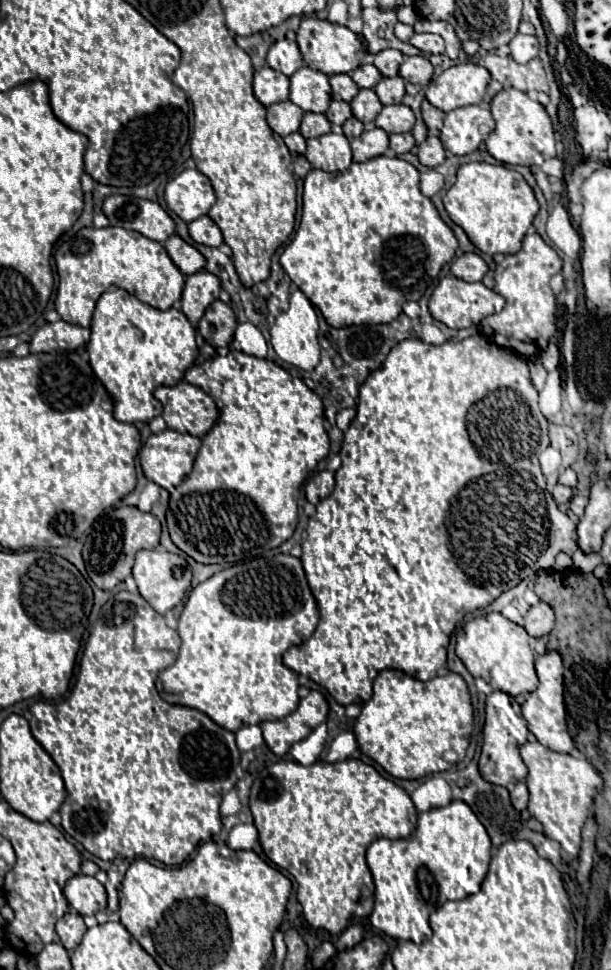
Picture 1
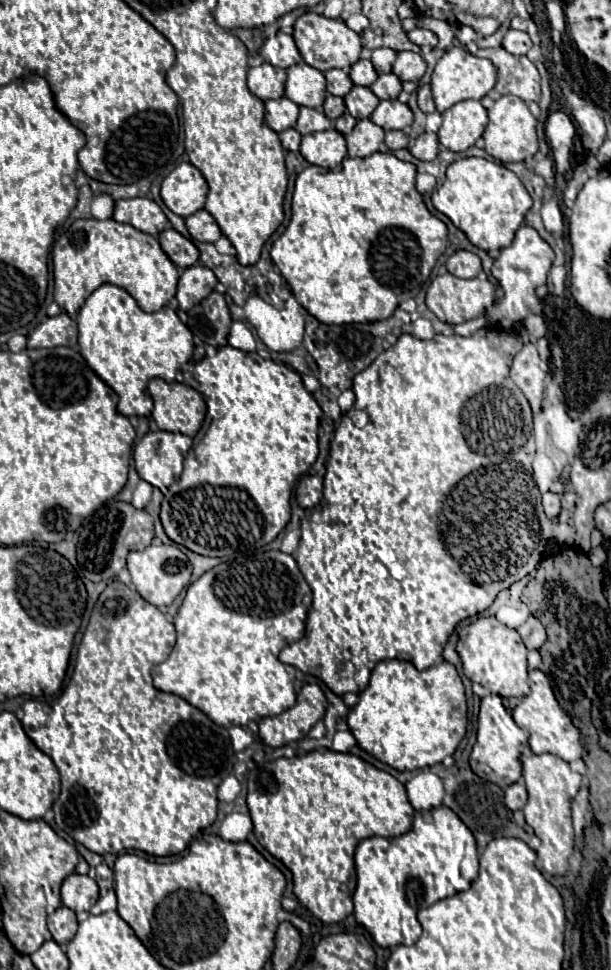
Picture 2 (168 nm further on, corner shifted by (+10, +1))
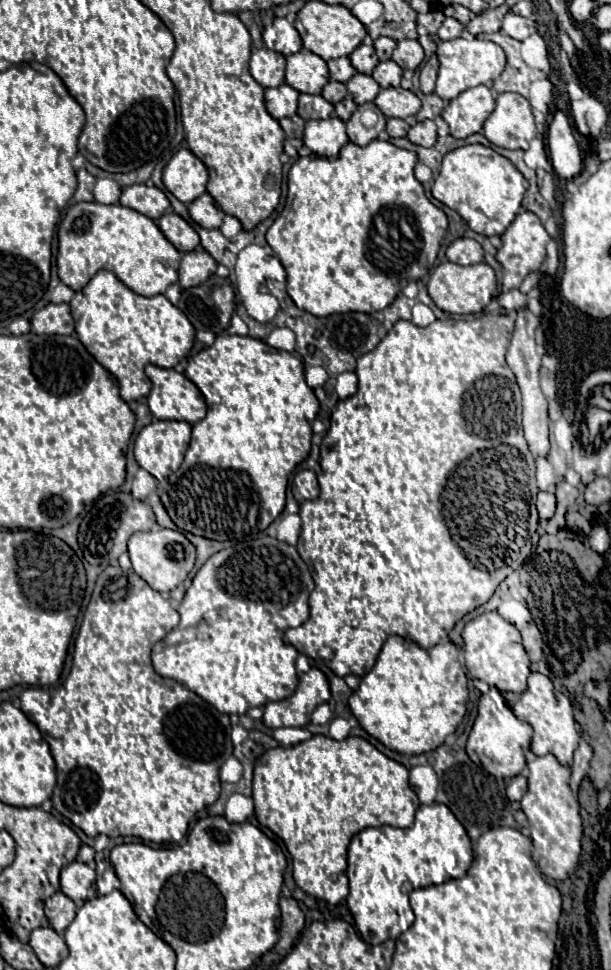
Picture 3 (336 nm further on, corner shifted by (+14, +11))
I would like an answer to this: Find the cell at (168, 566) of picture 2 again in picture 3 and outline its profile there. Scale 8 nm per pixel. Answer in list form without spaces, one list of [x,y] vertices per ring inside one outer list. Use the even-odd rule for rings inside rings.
[[[168,528],[156,532],[134,532],[128,540],[128,552],[134,572],[160,594],[168,594],[176,586],[180,586],[194,568],[194,560],[196,560],[196,550],[192,542],[182,532]]]

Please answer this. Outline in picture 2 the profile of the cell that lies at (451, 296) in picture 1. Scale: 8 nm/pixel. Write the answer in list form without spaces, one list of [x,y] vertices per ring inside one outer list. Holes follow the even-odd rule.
[[[442,274],[430,282],[426,290],[426,306],[438,316],[438,320],[454,326],[454,324],[462,324],[466,320],[482,316],[484,310],[494,302],[494,296],[496,296],[496,288],[486,278],[462,280],[452,274]]]

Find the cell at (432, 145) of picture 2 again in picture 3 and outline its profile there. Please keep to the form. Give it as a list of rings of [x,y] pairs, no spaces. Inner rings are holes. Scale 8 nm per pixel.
[[[422,120],[408,130],[408,140],[414,144],[420,144],[420,146],[426,146],[426,148],[434,146],[436,138],[438,138],[436,136],[436,124],[432,120]]]

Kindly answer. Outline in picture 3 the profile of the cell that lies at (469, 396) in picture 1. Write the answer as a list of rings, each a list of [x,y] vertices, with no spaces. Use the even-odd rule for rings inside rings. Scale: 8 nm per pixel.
[[[510,312],[510,316],[494,316],[494,314],[484,314],[480,318],[474,318],[474,320],[462,320],[462,318],[444,318],[444,320],[436,320],[432,322],[430,326],[426,328],[420,328],[408,320],[398,320],[394,324],[394,328],[384,336],[384,340],[368,354],[360,356],[358,358],[358,366],[356,366],[356,376],[358,376],[358,392],[346,400],[340,400],[332,412],[332,418],[330,418],[330,430],[326,432],[322,444],[320,444],[320,466],[322,466],[322,472],[318,474],[318,484],[320,484],[320,496],[316,500],[310,500],[310,502],[304,502],[300,506],[300,518],[302,518],[302,532],[300,532],[300,540],[298,540],[298,552],[302,556],[302,560],[306,560],[312,568],[312,578],[316,582],[316,588],[314,592],[310,594],[310,618],[300,624],[298,628],[290,628],[284,632],[284,642],[296,646],[300,652],[304,652],[306,656],[318,660],[318,650],[322,646],[330,646],[332,652],[334,652],[334,658],[328,660],[328,666],[332,672],[336,672],[338,676],[348,676],[348,674],[356,674],[356,676],[364,676],[376,662],[378,654],[380,654],[380,648],[382,644],[386,642],[388,636],[392,634],[398,634],[402,638],[410,638],[414,642],[418,642],[422,648],[432,648],[436,646],[452,628],[458,620],[462,620],[468,612],[472,612],[474,608],[486,604],[490,600],[490,596],[494,594],[494,590],[498,588],[498,584],[508,576],[512,574],[516,568],[522,566],[522,562],[528,558],[530,554],[530,546],[532,546],[532,536],[536,532],[536,526],[538,526],[538,514],[536,514],[536,492],[538,492],[538,486],[536,486],[536,468],[534,468],[534,458],[528,450],[528,444],[524,440],[524,434],[522,434],[522,424],[520,424],[520,404],[518,404],[518,384],[516,384],[516,378],[514,378],[514,372],[508,368],[506,360],[504,360],[504,354],[508,350],[508,344],[510,344],[510,338],[512,338],[512,330],[514,330],[514,320],[516,320],[516,312]]]

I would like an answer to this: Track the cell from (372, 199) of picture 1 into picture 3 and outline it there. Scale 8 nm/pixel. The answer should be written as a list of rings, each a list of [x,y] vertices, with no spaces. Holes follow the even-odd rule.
[[[372,140],[368,146],[358,146],[348,142],[342,148],[342,154],[338,158],[320,158],[320,156],[306,156],[306,158],[298,158],[290,172],[288,172],[288,196],[286,196],[286,204],[282,208],[282,212],[278,214],[278,218],[274,220],[274,224],[268,228],[266,232],[266,242],[270,244],[270,248],[274,250],[274,254],[278,256],[278,260],[282,262],[282,266],[286,268],[286,290],[290,294],[290,298],[294,300],[294,304],[300,310],[306,310],[314,316],[330,316],[330,314],[360,312],[371,314],[376,310],[384,310],[386,306],[390,306],[394,302],[394,298],[400,294],[400,290],[412,282],[412,280],[420,280],[424,274],[428,274],[430,266],[436,260],[436,254],[440,250],[440,240],[446,234],[448,222],[446,222],[446,214],[442,208],[434,206],[426,194],[422,184],[414,178],[414,166],[418,162],[416,152],[412,150],[402,150],[390,142],[384,140]]]

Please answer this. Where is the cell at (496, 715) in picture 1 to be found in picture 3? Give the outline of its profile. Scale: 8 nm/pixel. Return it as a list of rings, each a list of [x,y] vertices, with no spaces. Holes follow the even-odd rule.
[[[490,688],[488,694],[480,696],[478,716],[468,736],[466,752],[472,762],[484,766],[492,776],[514,778],[526,766],[526,752],[530,748],[530,738],[532,738],[532,726],[528,722],[518,720],[510,710],[510,706],[506,704],[506,700],[502,698],[502,694],[496,688]]]

